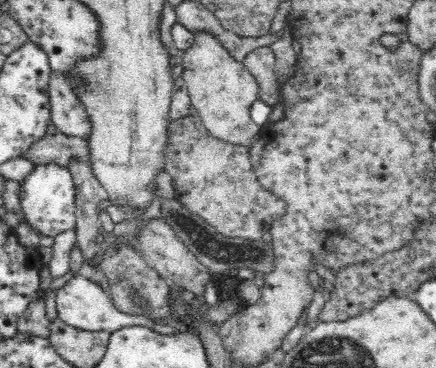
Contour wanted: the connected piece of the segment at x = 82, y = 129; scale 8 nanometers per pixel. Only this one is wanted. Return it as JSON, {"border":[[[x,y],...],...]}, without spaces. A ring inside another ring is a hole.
{"border":[[[50,69],[45,91],[47,91],[51,123],[65,135],[85,139],[89,129],[87,115],[76,99],[68,79],[69,77],[63,72]]]}

